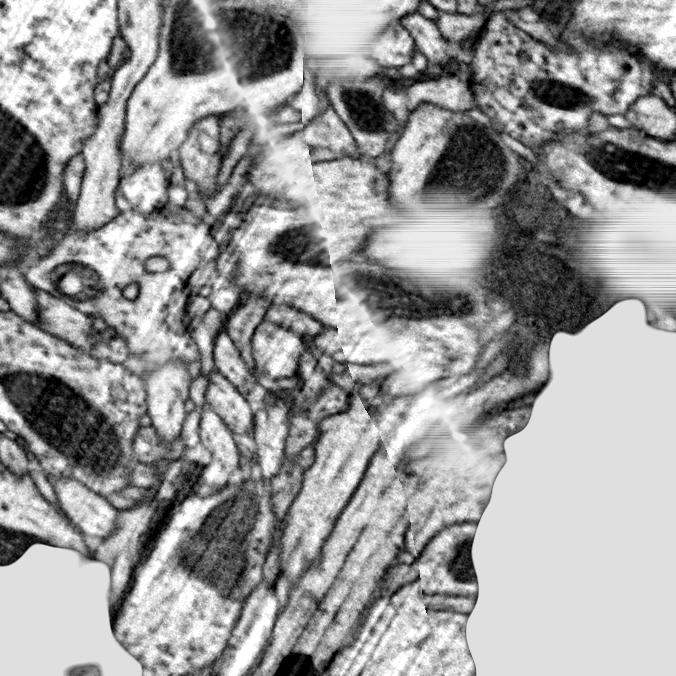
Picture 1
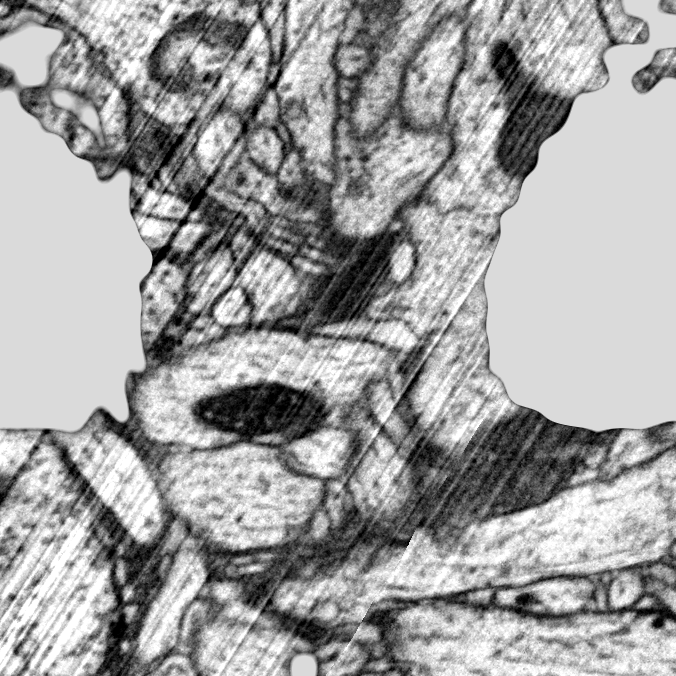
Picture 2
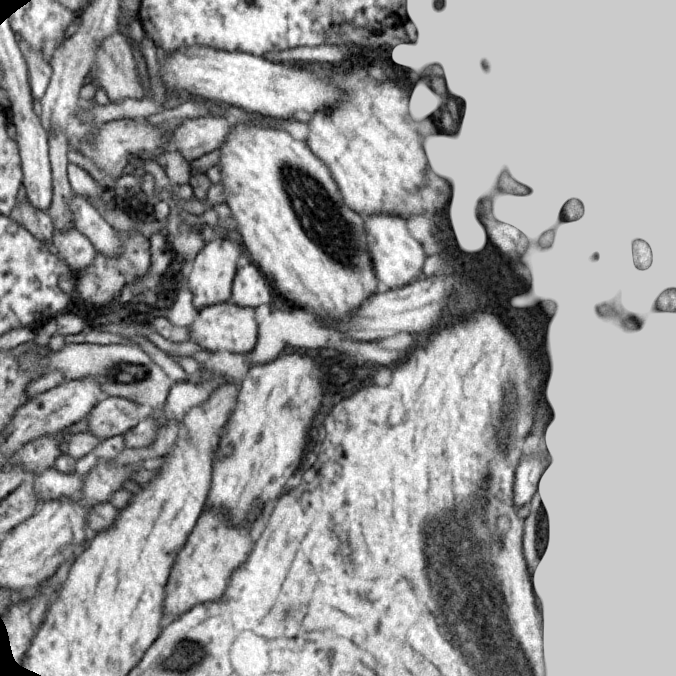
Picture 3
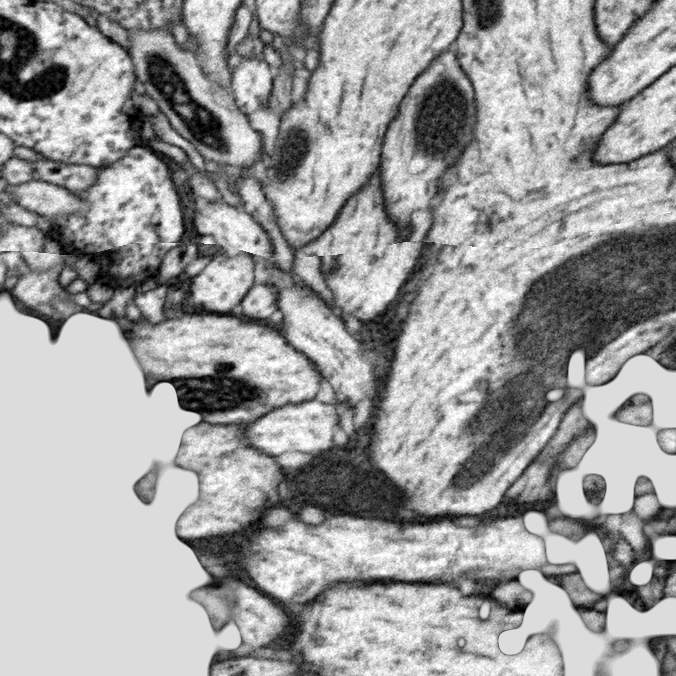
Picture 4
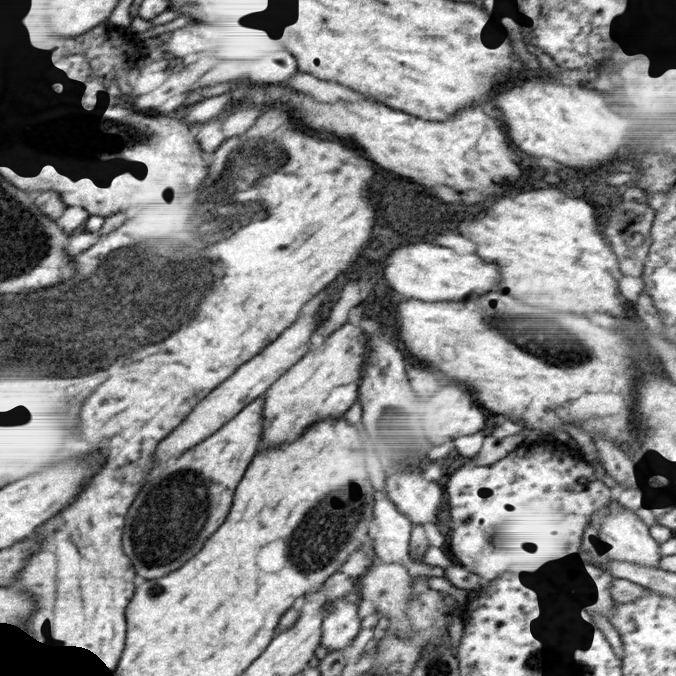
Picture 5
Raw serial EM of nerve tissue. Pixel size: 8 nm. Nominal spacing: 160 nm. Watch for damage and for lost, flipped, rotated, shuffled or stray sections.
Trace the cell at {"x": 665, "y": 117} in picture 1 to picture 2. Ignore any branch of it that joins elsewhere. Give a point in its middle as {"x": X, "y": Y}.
{"x": 628, "y": 586}

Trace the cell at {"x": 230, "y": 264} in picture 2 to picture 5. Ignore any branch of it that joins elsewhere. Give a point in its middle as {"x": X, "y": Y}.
{"x": 452, "y": 412}

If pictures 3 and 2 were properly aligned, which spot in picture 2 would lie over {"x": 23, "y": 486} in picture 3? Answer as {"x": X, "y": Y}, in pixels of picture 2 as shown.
{"x": 262, "y": 8}

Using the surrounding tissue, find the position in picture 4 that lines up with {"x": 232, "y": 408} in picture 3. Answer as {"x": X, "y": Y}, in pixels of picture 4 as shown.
{"x": 319, "y": 213}

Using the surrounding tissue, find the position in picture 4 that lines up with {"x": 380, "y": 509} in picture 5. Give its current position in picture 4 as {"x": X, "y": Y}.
{"x": 243, "y": 184}

